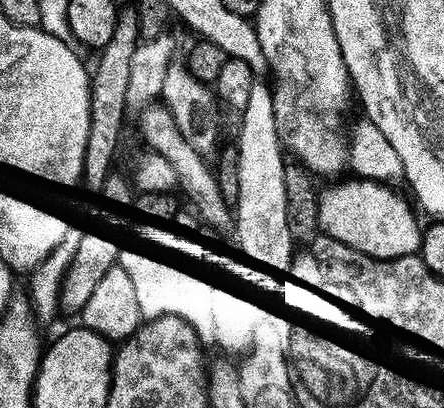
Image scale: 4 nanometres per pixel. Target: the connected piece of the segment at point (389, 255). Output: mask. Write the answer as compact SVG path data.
M352 178L320 193L318 222L320 231L332 240L343 242L355 251L377 260L394 260L414 255L420 249L422 225L413 217L410 201L400 196L390 185L375 180Z

